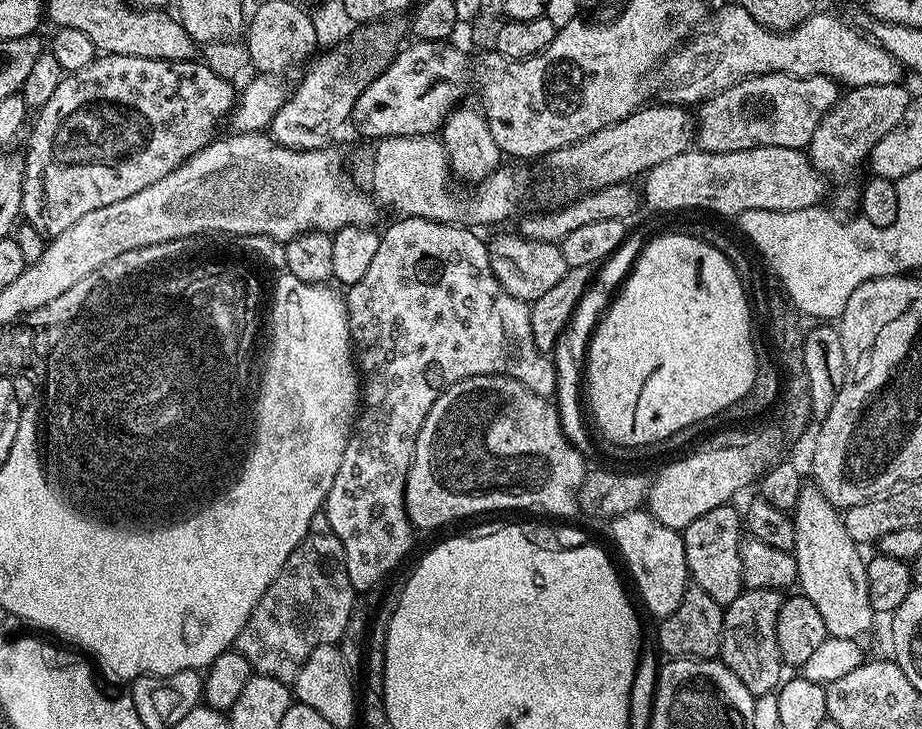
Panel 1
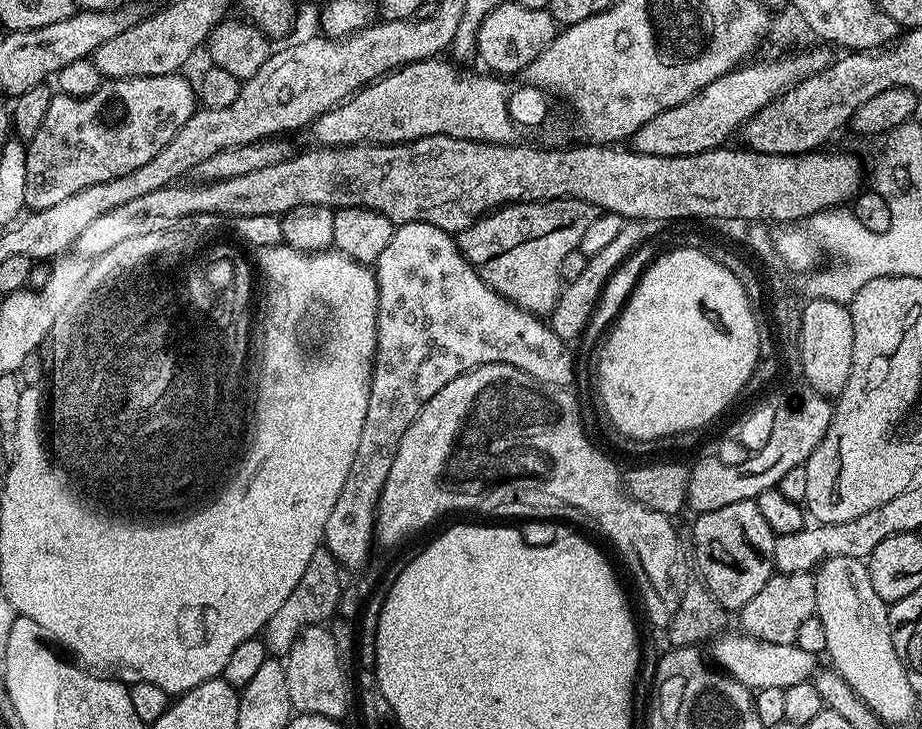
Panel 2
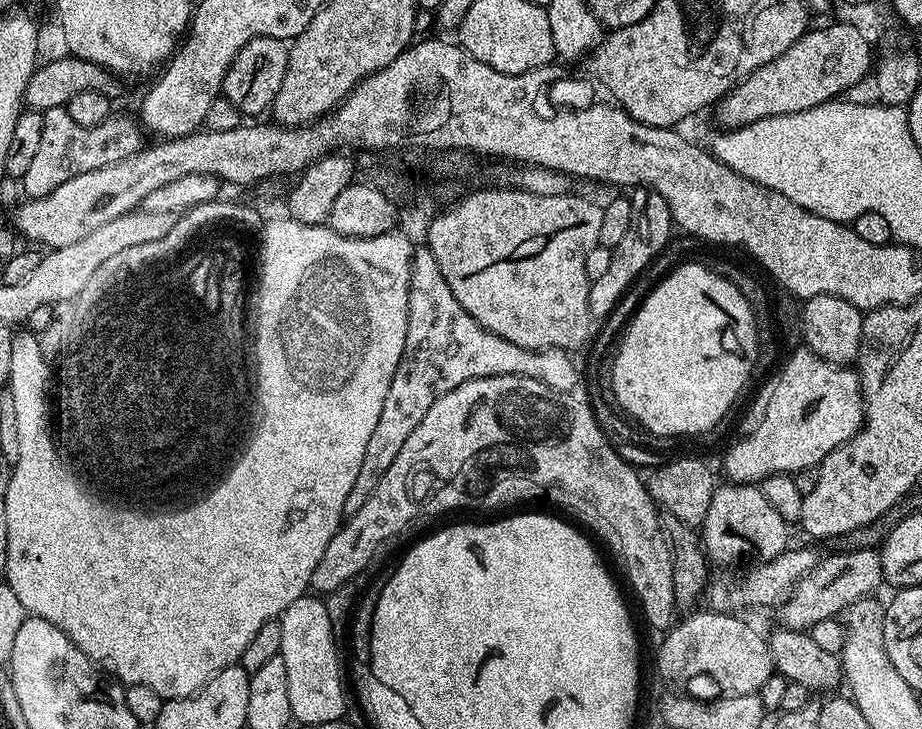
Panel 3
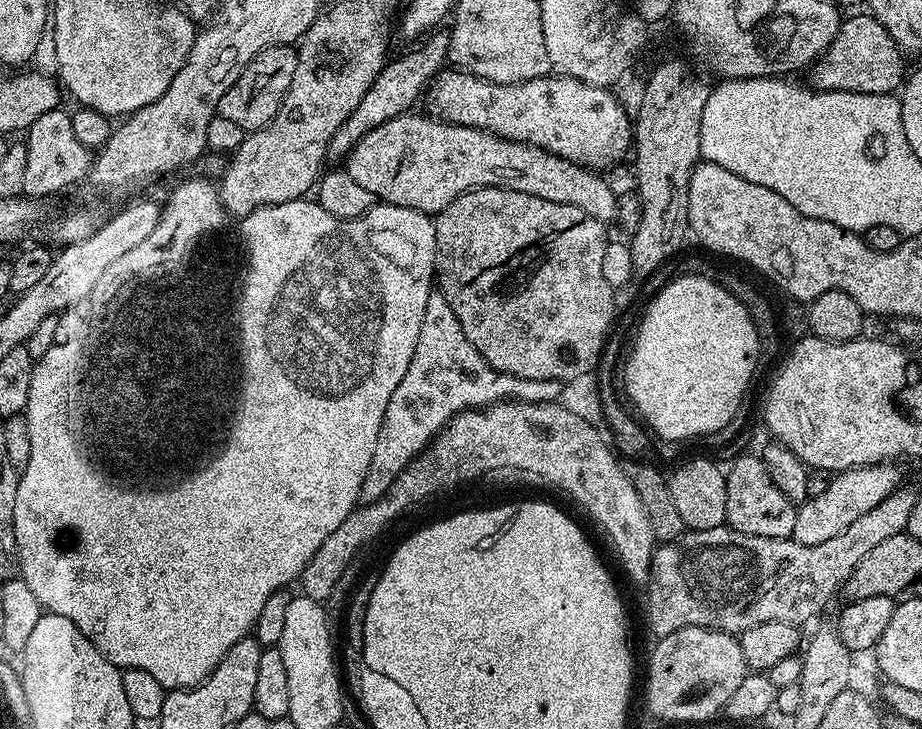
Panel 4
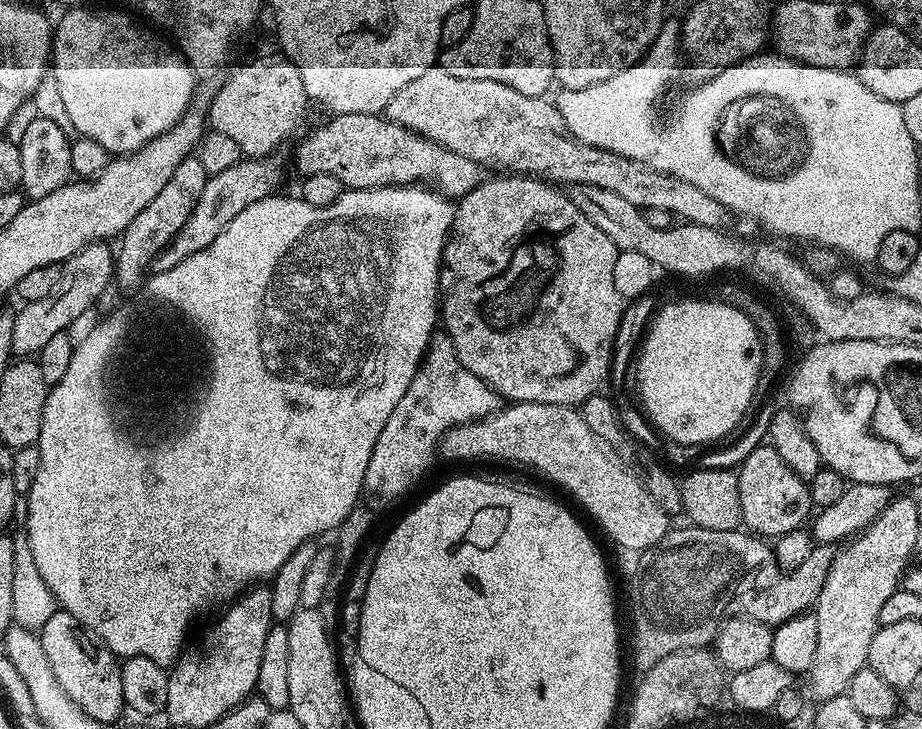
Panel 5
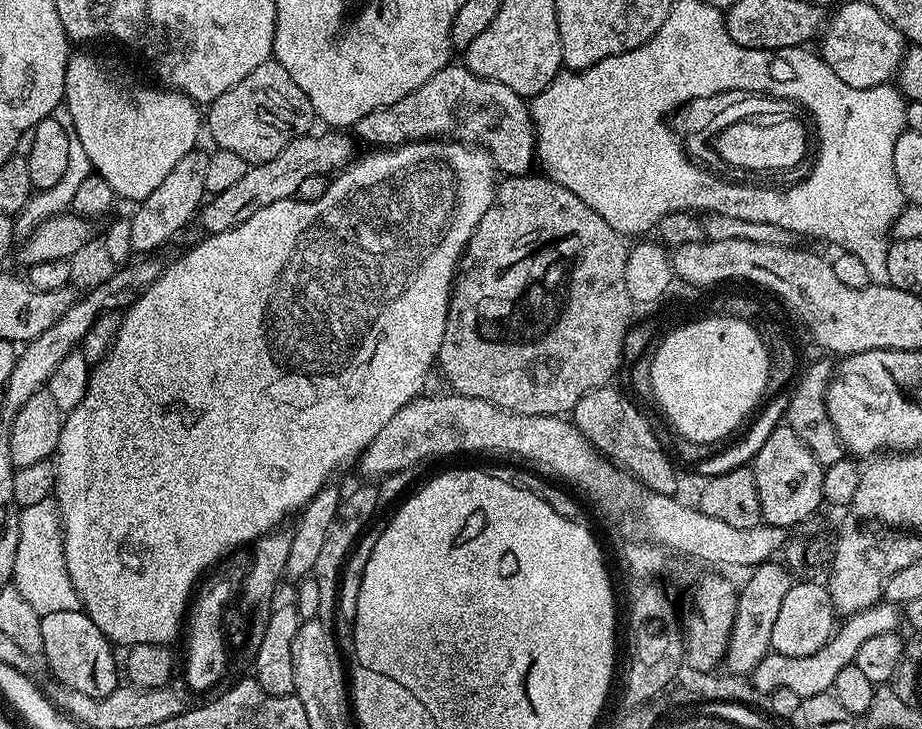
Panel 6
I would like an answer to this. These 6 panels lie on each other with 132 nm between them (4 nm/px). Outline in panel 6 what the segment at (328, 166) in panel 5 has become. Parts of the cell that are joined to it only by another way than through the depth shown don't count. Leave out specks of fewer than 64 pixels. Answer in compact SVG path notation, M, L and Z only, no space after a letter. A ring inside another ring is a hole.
M340 130L324 131L328 132L322 133L321 136L298 136L294 142L290 142L290 146L286 146L286 150L282 150L282 154L278 154L278 158L251 165L235 186L215 193L198 213L198 224L200 220L201 226L205 228L203 231L211 234L242 226L246 218L258 214L258 210L266 210L270 202L293 199L298 186L302 186L302 181L306 178L336 174L353 163L353 137Z

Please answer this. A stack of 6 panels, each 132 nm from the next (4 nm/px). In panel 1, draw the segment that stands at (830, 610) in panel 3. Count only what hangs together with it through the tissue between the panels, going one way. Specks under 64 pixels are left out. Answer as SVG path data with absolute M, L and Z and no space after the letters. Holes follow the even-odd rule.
M749 588L724 609L724 637L719 659L754 697L776 692L782 683L782 661L776 633L781 603L782 596L777 589Z

